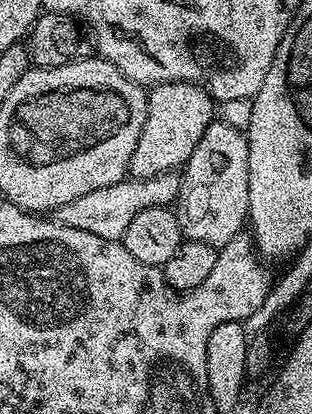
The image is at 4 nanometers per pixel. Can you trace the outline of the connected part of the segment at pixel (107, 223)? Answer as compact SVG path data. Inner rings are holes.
M176 171L164 172L155 178L142 180L126 178L111 186L91 190L91 194L82 194L72 202L67 202L62 208L56 209L55 219L60 224L75 226L75 230L87 230L87 234L99 234L99 238L104 240L121 240L127 226L131 226L131 218L135 218L139 210L172 205L176 201L180 185L181 178Z

